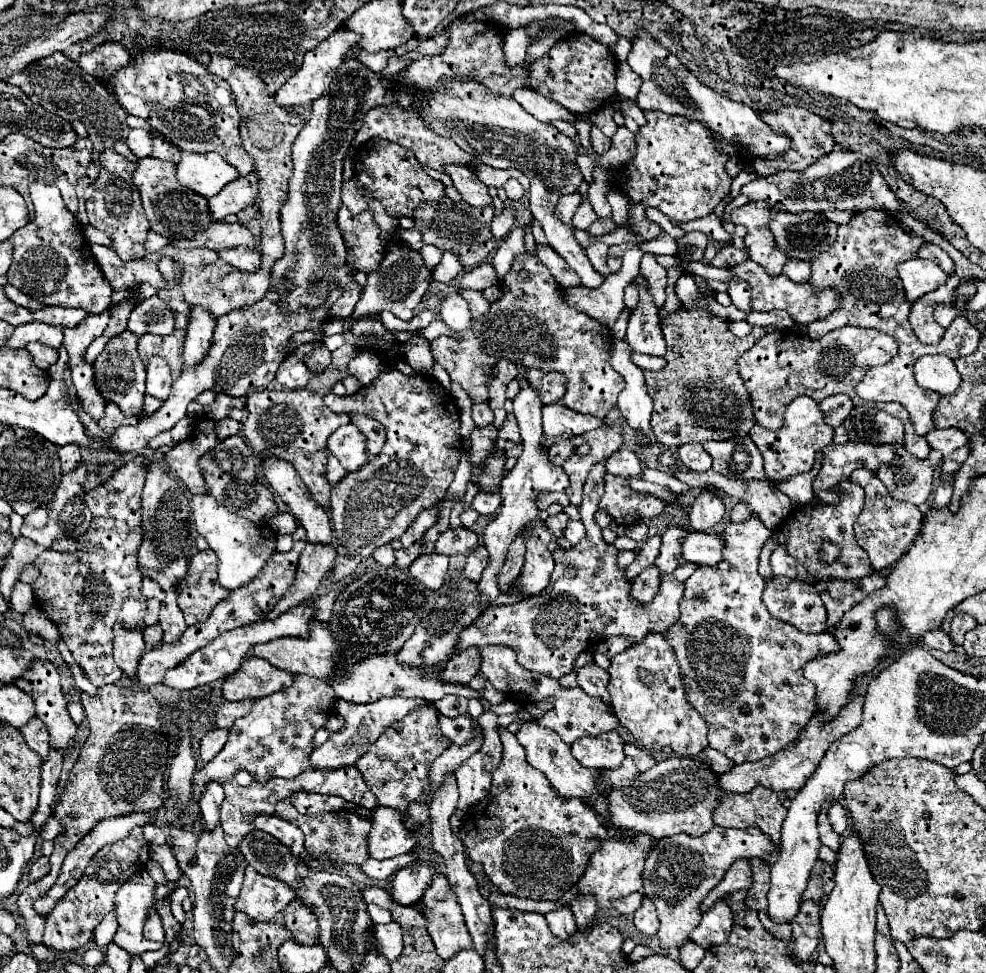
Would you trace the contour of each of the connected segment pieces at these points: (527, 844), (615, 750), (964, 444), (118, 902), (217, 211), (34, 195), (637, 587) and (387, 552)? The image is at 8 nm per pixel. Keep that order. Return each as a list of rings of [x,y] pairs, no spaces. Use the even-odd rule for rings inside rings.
[[[500,728],[500,738],[504,744],[504,758],[496,772],[493,772],[492,790],[490,790],[492,802],[478,802],[476,806],[472,806],[468,810],[470,814],[464,816],[464,822],[458,830],[460,840],[466,846],[464,852],[472,862],[484,866],[484,872],[490,878],[490,882],[498,886],[504,894],[532,898],[532,900],[560,900],[560,896],[572,884],[576,884],[576,880],[580,880],[590,856],[594,854],[596,846],[608,838],[608,832],[598,822],[592,808],[588,808],[584,802],[576,798],[568,800],[560,796],[552,788],[552,784],[544,780],[544,774],[528,764],[524,748],[518,744],[512,732]]]
[[[604,732],[594,738],[580,738],[572,744],[572,754],[588,768],[618,768],[624,756],[624,740],[618,732]]]
[[[946,428],[946,430],[934,430],[924,436],[930,448],[936,448],[942,452],[942,476],[948,478],[958,470],[970,452],[970,440],[960,428]]]
[[[146,870],[130,876],[126,884],[120,886],[114,900],[118,930],[114,934],[114,944],[126,950],[130,956],[140,956],[146,950],[160,950],[162,942],[150,942],[142,936],[142,926],[148,916],[148,908],[154,902],[154,880]]]
[[[256,174],[232,180],[232,184],[226,184],[216,196],[208,198],[208,210],[212,214],[212,220],[224,220],[228,214],[238,214],[242,208],[254,204],[256,196],[258,196]]]
[[[32,182],[28,192],[36,216],[30,224],[16,230],[12,236],[14,254],[12,266],[6,274],[8,282],[46,306],[68,306],[82,308],[86,312],[104,312],[108,304],[112,304],[112,286],[108,280],[104,280],[96,260],[92,260],[90,244],[82,236],[82,226],[66,208],[60,190],[54,184]]]
[[[656,566],[646,568],[646,570],[632,582],[632,598],[634,598],[638,604],[648,604],[648,602],[652,602],[652,598],[654,598],[656,592],[658,592],[660,580],[662,580],[662,576],[660,576],[660,572],[658,572]]]
[[[384,544],[384,546],[376,548],[376,552],[372,554],[372,558],[374,558],[380,566],[384,566],[384,568],[392,568],[392,566],[394,566],[394,550],[392,550],[390,544]]]

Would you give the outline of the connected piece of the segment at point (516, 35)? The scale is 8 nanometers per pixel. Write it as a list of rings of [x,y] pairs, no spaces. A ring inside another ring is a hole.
[[[534,22],[530,26],[524,26],[524,28],[518,28],[518,30],[510,30],[508,36],[504,38],[504,56],[506,56],[506,64],[508,68],[516,68],[524,62],[524,52],[530,44],[530,38],[528,34],[542,34],[540,28],[544,26],[546,22]]]

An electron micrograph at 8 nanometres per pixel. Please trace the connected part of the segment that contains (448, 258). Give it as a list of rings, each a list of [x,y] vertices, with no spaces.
[[[444,252],[440,262],[438,262],[438,266],[434,266],[434,270],[432,270],[432,280],[436,280],[436,282],[450,282],[462,270],[464,270],[464,266],[460,264],[458,256],[454,252]]]

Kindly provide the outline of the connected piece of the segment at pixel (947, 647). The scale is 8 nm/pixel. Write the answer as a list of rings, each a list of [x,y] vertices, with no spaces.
[[[942,630],[926,632],[926,634],[922,636],[922,642],[924,642],[924,646],[934,648],[934,650],[942,650],[942,652],[952,652],[952,650],[954,650],[954,644],[952,644],[950,636],[944,634]]]

